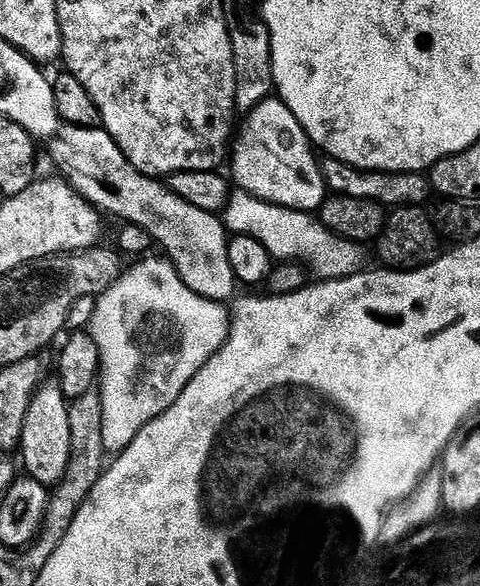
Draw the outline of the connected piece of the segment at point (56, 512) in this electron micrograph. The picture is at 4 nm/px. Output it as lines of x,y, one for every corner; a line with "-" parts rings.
91,389
84,395
69,403
69,422
71,430
72,457
63,481
52,492
49,503
49,512
45,515
42,529
37,541
38,559
45,560
52,551
62,542
64,536
70,531
71,524
79,506
83,503
94,484
103,474
106,466
106,451
102,442
102,404
100,393

